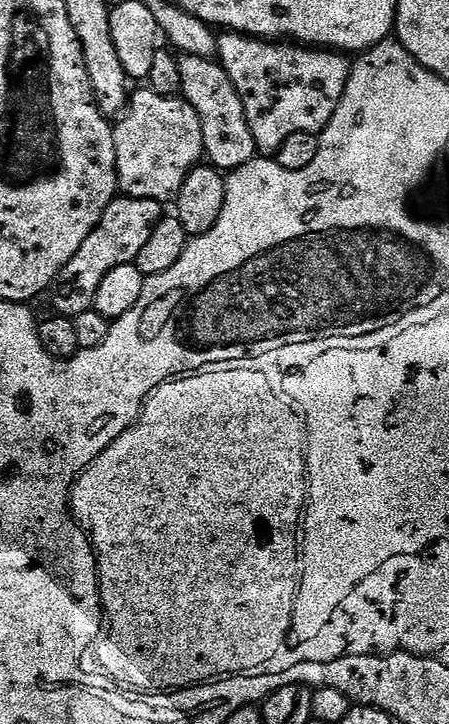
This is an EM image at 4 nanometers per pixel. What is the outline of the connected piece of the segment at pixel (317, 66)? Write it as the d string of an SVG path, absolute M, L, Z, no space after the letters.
M231 30L219 33L216 56L226 74L230 74L238 98L242 98L242 110L246 110L256 151L264 158L275 154L290 134L323 132L334 118L334 110L338 110L352 73L349 57L335 50L273 42Z

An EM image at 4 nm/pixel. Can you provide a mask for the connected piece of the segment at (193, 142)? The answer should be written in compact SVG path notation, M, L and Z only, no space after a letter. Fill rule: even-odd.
M147 86L131 93L128 107L114 124L114 150L116 151L116 182L119 191L134 198L150 198L167 201L167 196L175 197L193 168L201 163L204 156L202 142L202 122L198 114L180 96L163 96Z

